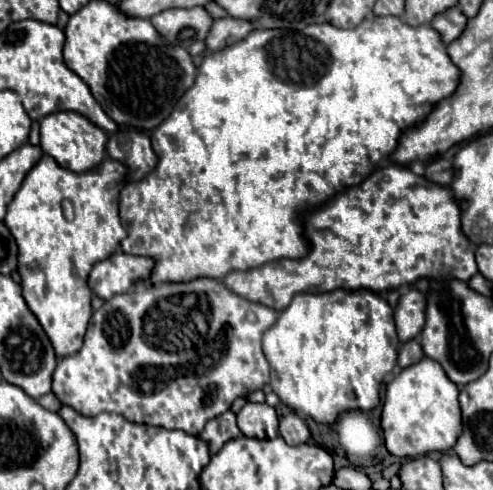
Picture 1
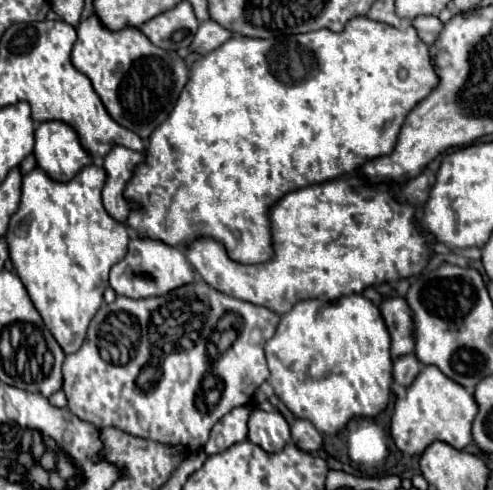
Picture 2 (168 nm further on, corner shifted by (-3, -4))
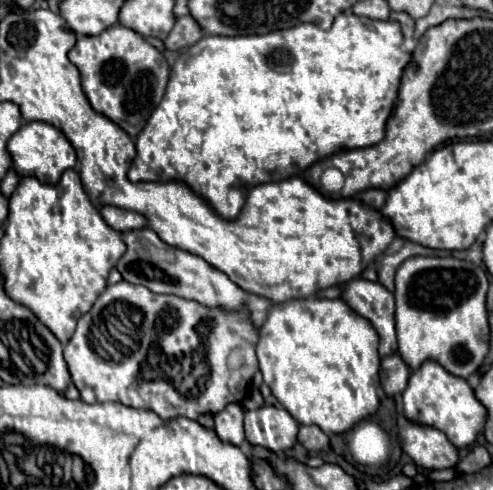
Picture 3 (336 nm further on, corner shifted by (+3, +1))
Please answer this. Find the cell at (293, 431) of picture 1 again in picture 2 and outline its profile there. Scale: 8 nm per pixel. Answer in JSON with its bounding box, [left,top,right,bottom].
[292,419,322,453]

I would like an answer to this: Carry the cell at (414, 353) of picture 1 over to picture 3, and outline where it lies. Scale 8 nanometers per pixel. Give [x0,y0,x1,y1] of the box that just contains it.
[380,354,410,396]

